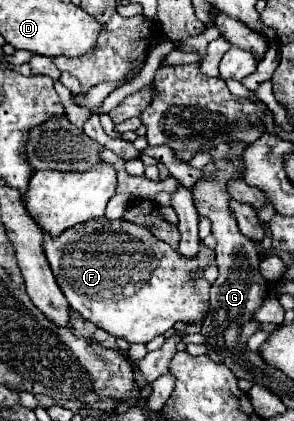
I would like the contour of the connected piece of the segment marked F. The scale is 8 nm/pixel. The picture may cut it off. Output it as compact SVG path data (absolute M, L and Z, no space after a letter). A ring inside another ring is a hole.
M102 216L92 222L78 224L62 232L62 236L58 238L44 234L42 246L56 282L70 302L70 308L80 312L98 328L110 332L116 338L124 338L130 344L146 344L152 338L170 330L176 322L202 324L204 316L208 314L210 284L204 280L204 266L214 260L214 252L208 250L204 244L200 246L196 258L182 258L166 242L158 240L150 230L122 218L108 220ZM192 272L198 274L196 280L192 280Z

